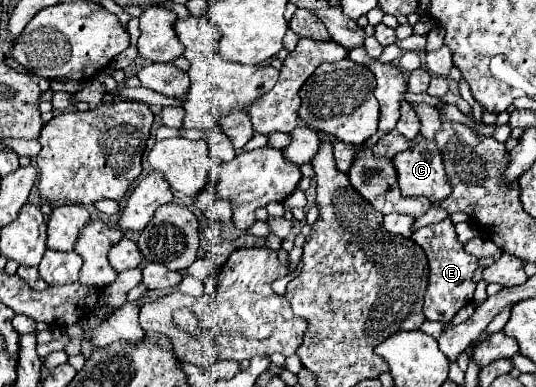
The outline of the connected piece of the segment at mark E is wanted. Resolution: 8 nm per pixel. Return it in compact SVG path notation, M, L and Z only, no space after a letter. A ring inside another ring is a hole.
M442 219L440 223L426 225L418 229L412 239L426 251L428 263L430 263L430 281L424 295L424 315L430 321L448 323L452 317L468 303L472 303L472 295L476 285L472 283L472 273L478 267L478 257L466 253L464 245L458 241L458 235L454 231L454 223L450 219Z

